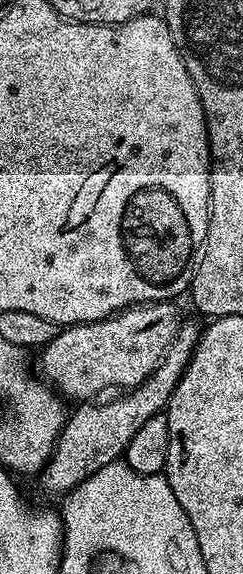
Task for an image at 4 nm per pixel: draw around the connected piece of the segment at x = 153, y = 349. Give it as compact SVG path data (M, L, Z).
M155 301L152 305L134 305L132 309L122 309L121 312L102 321L92 321L91 323L62 328L55 335L55 339L51 339L51 343L47 343L44 349L40 350L42 373L40 376L62 398L74 397L74 402L77 403L100 398L102 396L100 393L104 389L117 389L113 391L136 389L157 370L166 351L177 338L177 332L180 331L183 324L183 318L175 306L173 301Z

